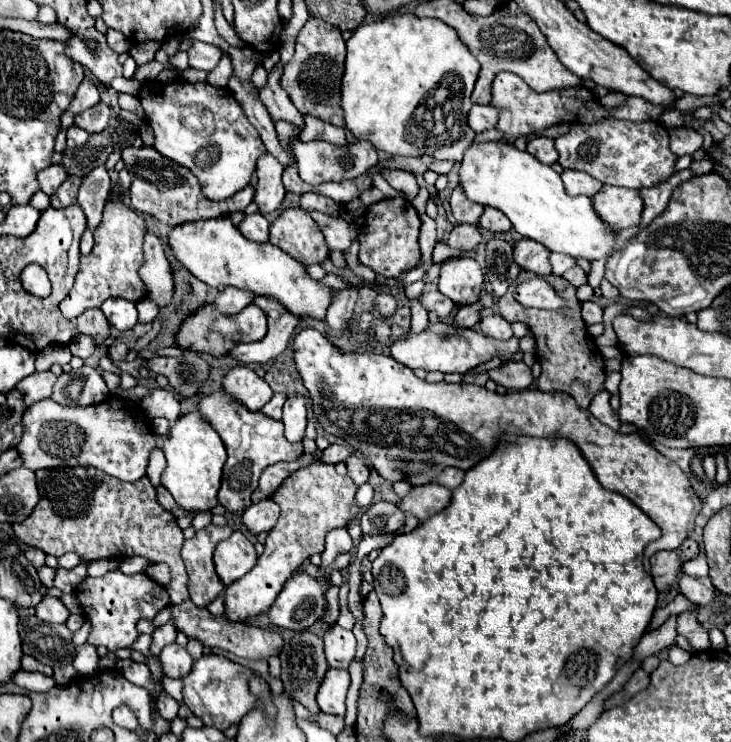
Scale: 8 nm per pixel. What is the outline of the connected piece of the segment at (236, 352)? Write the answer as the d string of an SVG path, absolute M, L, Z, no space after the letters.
M269 300L267 320L269 332L263 340L255 344L237 344L227 356L239 364L267 364L269 360L277 358L289 344L293 330L297 326L297 318L293 318L277 300Z

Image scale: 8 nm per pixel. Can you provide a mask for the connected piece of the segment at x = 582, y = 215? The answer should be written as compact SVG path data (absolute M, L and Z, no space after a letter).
M485 142L485 144L473 144L461 162L459 178L463 192L467 192L469 200L479 202L483 206L493 206L501 210L513 224L513 230L519 232L523 238L531 238L547 246L551 252L563 252L571 258L585 258L589 262L599 258L613 256L613 246L617 242L617 230L613 230L593 208L591 196L569 196L565 192L565 186L561 182L561 176L549 166L539 162L529 152L517 150L513 144L501 144L501 142Z

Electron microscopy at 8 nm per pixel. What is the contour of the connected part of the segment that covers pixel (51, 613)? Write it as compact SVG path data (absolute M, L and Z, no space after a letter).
M43 596L43 600L35 606L35 616L45 620L45 622L65 622L69 616L69 610L63 606L59 598L53 596Z

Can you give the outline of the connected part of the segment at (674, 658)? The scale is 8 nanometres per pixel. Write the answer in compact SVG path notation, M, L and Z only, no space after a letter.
M671 646L669 648L669 662L673 662L675 666L685 664L689 658L691 658L691 652L687 652L687 650L679 648L679 646Z

